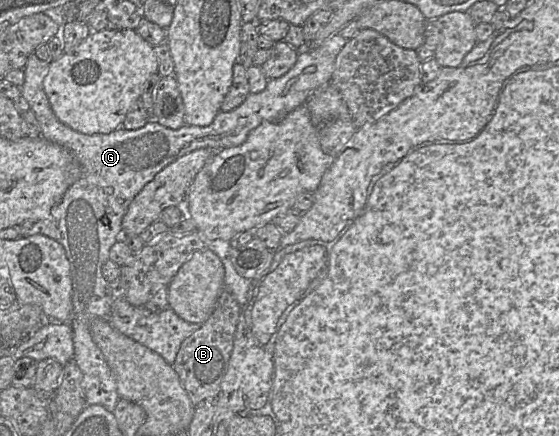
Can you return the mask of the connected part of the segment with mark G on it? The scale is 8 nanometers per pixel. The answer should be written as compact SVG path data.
M336 34L316 48L306 46L300 50L296 63L286 74L269 79L263 91L250 92L237 108L229 112L220 111L209 126L184 124L179 129L171 129L151 119L137 130L118 128L109 134L94 135L77 132L55 116L43 85L50 63L40 60L34 52L28 57L21 95L29 102L40 123L41 136L72 153L81 167L81 176L52 208L50 215L35 222L22 236L42 234L56 240L65 249L72 279L70 326L73 331L73 360L83 374L81 386L87 405L98 404L113 412L120 399L114 374L93 340L90 324L96 317L109 319L114 298L108 294L109 282L103 276L102 266L109 260L111 247L122 238L122 220L131 201L161 170L179 158L201 148L220 151L239 146L263 121L280 120L303 105L314 91L331 84L337 55L347 41Z

